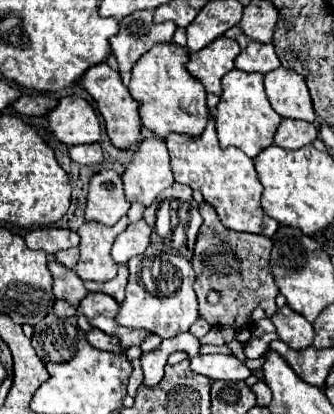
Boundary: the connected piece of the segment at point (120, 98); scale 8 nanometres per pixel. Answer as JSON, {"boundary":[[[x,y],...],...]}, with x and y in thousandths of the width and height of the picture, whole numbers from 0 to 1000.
{"boundary":[[[320,152],[284,157],[278,167],[266,167],[254,176],[254,186],[243,186],[243,210],[290,244],[296,273],[314,287],[314,307],[320,307],[320,326],[332,336],[332,345],[350,360],[386,360],[404,345],[416,345],[422,336],[422,287],[416,287],[416,249],[386,229],[380,210],[362,196],[356,171],[344,171],[338,162],[326,162]]]}

